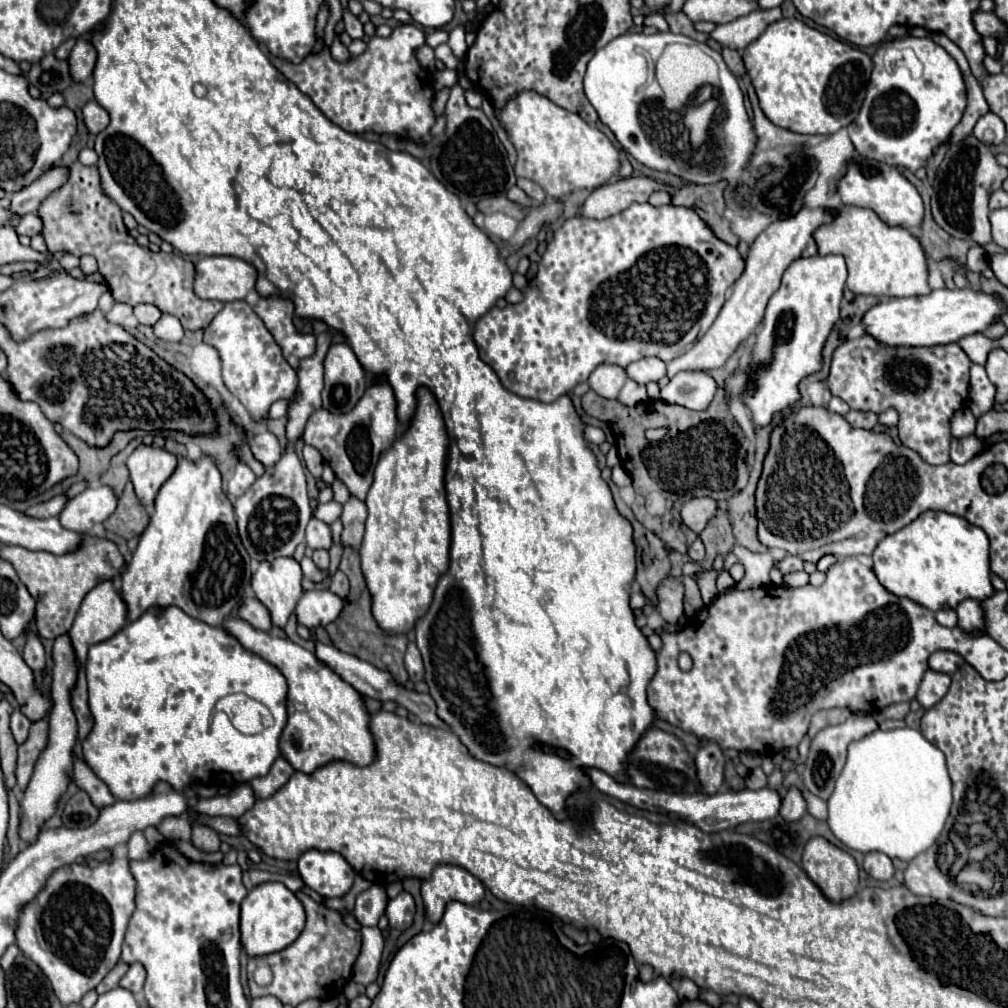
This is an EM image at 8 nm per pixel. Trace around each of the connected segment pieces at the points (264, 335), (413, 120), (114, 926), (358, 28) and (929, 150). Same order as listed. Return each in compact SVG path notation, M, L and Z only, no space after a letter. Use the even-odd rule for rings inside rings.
M247 301L225 303L225 307L205 329L203 341L219 351L223 361L223 381L231 395L245 405L251 419L267 421L269 407L275 401L291 399L297 393L297 371L285 363L281 347L273 343L273 337L269 331L265 331L261 319L253 315L253 309L247 305Z
M399 25L391 37L371 37L363 55L353 57L347 63L331 59L325 47L319 55L305 57L303 63L293 65L285 59L271 57L273 65L313 99L313 103L339 127L349 133L391 133L399 137L411 137L415 141L425 139L431 143L429 129L435 123L431 109L433 81L431 75L417 63L415 51L425 43L425 33L417 25Z
M111 857L101 861L97 867L73 863L55 871L45 887L37 893L33 901L29 901L21 915L15 937L19 941L19 949L25 957L39 965L45 977L51 981L55 995L63 1005L79 1003L81 997L97 987L97 983L115 967L121 957L123 937L129 925L129 919L135 911L135 895L137 883L129 869L129 857Z
M345 11L343 21L345 21L345 31L349 33L351 39L361 39L363 37L363 25L351 11Z
M903 37L889 41L875 53L873 63L875 67L865 103L857 119L847 127L849 137L863 157L877 159L893 167L907 167L915 173L917 169L925 167L933 155L933 149L949 139L953 127L963 117L967 95L961 69L957 61L929 37ZM889 47L911 47L917 53L917 59L923 63L923 73L917 79L891 75L883 67L883 55Z

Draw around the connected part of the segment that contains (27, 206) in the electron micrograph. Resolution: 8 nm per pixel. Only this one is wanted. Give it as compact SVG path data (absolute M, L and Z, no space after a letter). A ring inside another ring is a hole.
M55 167L45 175L41 175L37 181L33 181L29 187L17 191L11 197L11 213L23 217L27 213L37 211L41 199L45 199L45 195L49 195L53 187L61 187L61 183L65 183L65 171L67 167Z

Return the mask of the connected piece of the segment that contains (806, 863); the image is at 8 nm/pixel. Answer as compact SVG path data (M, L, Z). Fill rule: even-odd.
M817 835L807 841L801 867L831 901L843 901L857 891L859 869L855 859L825 837Z

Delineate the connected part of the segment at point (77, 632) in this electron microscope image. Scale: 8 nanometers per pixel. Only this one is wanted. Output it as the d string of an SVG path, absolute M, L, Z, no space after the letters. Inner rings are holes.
M105 579L105 581L97 583L85 595L85 599L81 603L81 609L75 617L75 623L69 629L69 635L71 635L73 647L75 647L75 653L77 653L77 659L81 661L81 665L85 665L87 649L93 643L101 643L101 639L109 639L109 635L115 635L117 631L121 631L121 627L125 627L125 623L127 623L127 603L123 601L121 593L115 589L113 579Z

